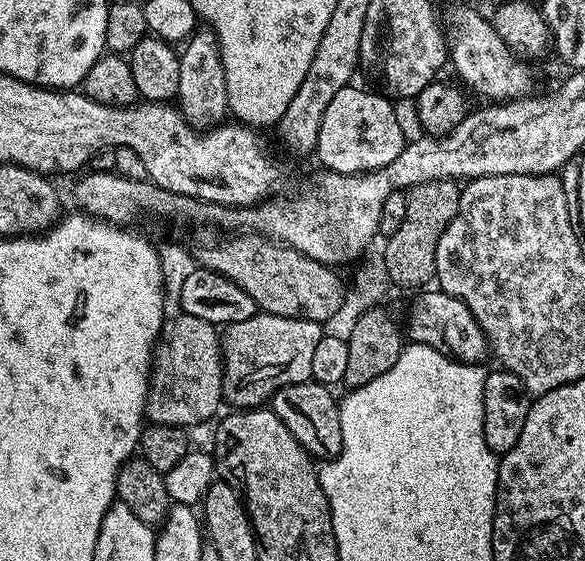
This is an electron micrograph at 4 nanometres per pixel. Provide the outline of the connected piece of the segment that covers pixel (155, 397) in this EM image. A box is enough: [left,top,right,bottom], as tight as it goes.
[146,313,224,429]

